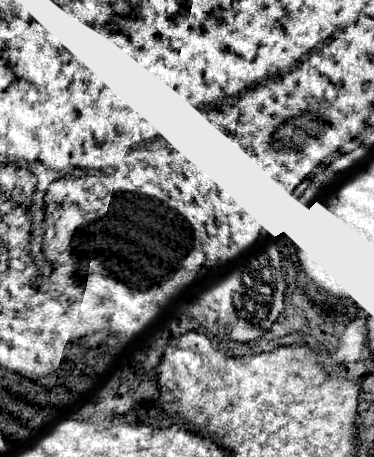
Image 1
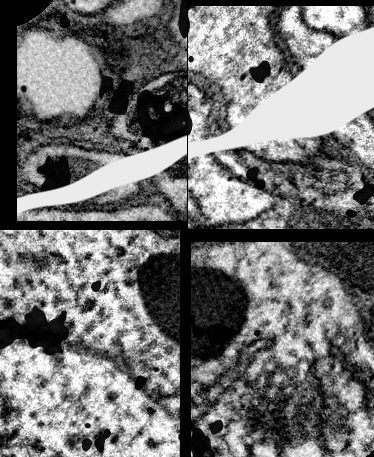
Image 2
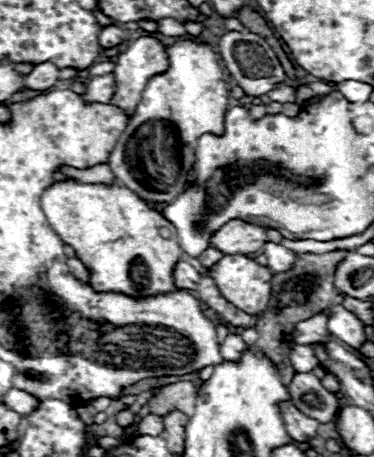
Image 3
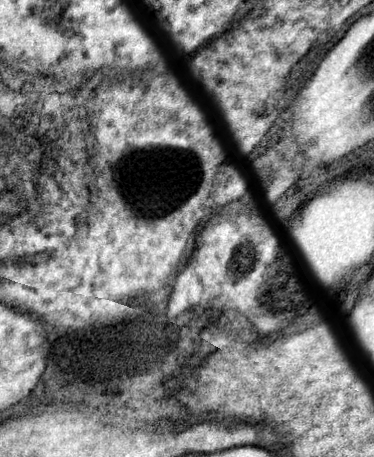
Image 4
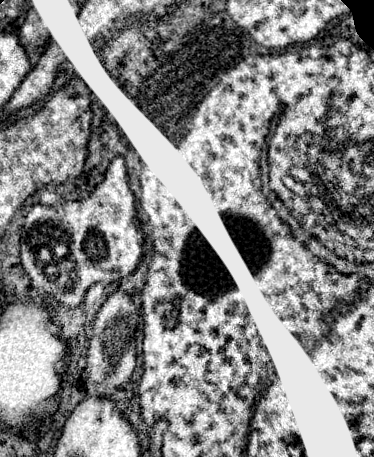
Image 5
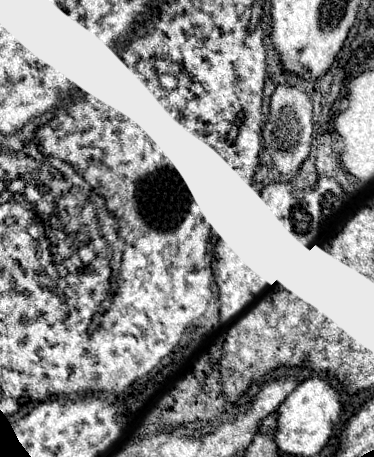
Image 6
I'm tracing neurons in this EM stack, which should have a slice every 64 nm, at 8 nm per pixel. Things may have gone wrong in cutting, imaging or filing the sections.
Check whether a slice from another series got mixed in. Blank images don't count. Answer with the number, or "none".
3

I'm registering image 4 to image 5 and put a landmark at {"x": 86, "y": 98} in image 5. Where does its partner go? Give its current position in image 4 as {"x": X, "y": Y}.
{"x": 177, "y": 397}

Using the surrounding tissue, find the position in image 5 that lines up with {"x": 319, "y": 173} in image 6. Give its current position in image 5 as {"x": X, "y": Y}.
{"x": 78, "y": 298}

